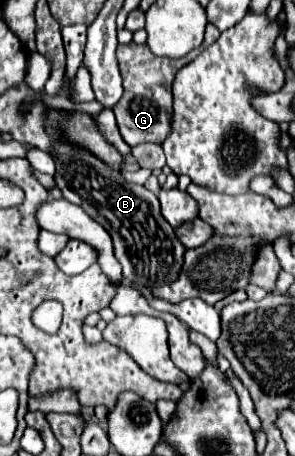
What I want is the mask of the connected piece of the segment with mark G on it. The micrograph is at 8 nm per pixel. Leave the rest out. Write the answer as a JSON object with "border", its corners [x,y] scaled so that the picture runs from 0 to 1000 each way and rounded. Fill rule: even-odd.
{"border":[[[702,53],[688,101],[647,110],[627,127],[607,127],[607,132],[525,123],[525,118],[512,118],[512,110],[498,101],[471,101],[458,92],[397,105],[397,136],[403,136],[403,154],[417,167],[424,202],[417,202],[410,219],[383,232],[383,246],[397,254],[403,289],[437,320],[471,320],[492,311],[546,316],[566,303],[566,294],[580,289],[580,241],[586,241],[580,184],[586,184],[593,158],[620,140],[641,140],[661,123],[675,123],[675,110],[688,114],[702,101],[715,101],[742,83],[742,75],[749,70],[722,53]]]}

